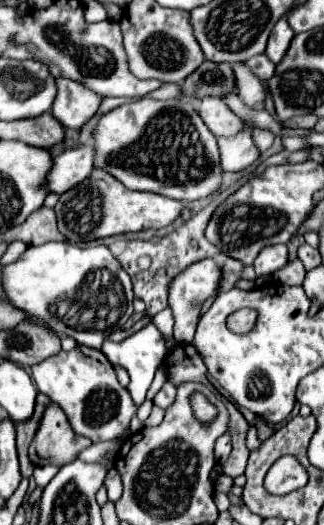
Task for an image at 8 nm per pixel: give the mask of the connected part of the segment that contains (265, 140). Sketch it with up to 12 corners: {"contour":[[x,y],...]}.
{"contour":[[260,128],[254,132],[254,140],[260,152],[268,150],[274,142],[270,130]]}

